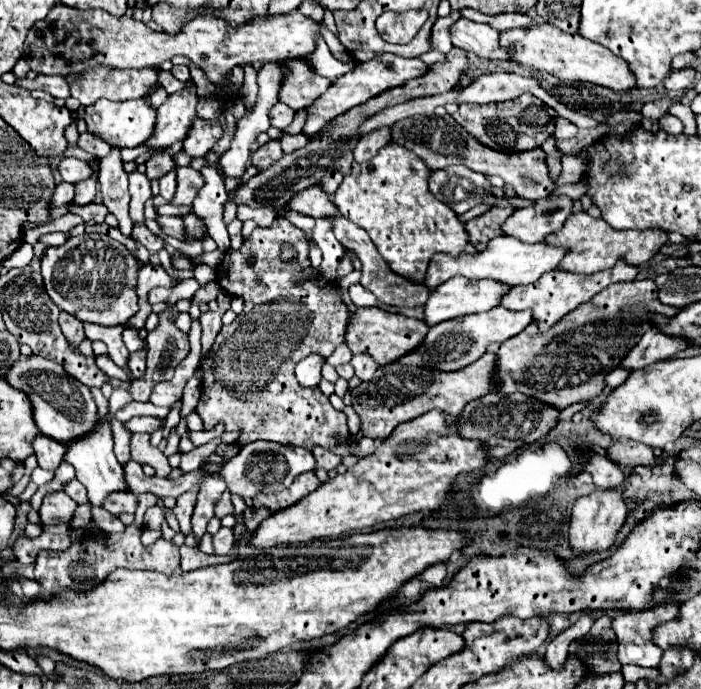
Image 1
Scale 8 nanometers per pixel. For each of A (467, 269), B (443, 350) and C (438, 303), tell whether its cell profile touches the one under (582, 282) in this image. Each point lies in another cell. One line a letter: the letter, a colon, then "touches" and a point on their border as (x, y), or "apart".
A: touches (533, 281)
B: touches (519, 310)
C: touches (502, 295)

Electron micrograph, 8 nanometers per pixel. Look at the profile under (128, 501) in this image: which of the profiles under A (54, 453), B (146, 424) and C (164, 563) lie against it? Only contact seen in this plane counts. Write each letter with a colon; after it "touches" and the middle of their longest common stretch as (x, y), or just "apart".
A: apart
B: apart
C: touches (137, 505)

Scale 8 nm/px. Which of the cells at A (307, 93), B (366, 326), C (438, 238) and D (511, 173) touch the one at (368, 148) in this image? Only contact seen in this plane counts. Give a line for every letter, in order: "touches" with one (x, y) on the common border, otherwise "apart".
A: apart
B: apart
C: touches (373, 156)
D: touches (391, 132)

